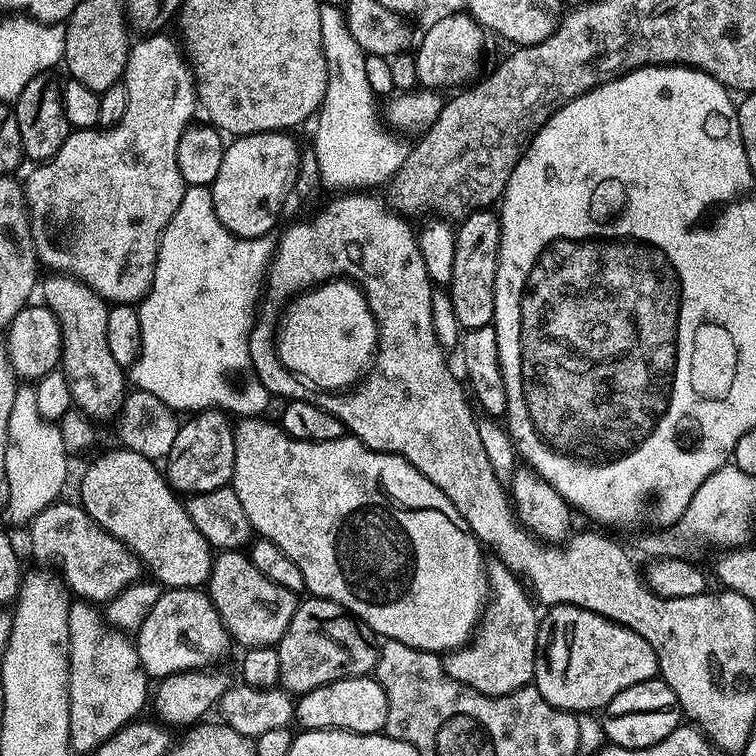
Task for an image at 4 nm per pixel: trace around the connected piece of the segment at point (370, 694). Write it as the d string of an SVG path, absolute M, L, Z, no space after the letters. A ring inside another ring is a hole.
M371 675L342 678L326 686L318 686L318 690L303 693L294 704L294 716L298 724L300 720L301 729L357 732L363 736L383 733L387 713L386 694Z

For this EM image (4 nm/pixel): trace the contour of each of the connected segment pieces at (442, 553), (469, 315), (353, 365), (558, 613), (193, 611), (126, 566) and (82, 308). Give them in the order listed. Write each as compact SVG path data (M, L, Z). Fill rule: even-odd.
M245 416L237 419L234 424L236 441L234 442L234 470L230 486L238 494L238 502L242 502L242 510L246 510L246 518L250 518L252 531L257 537L274 542L291 558L298 570L302 570L305 589L313 597L321 600L333 600L342 605L347 612L351 612L357 620L370 626L377 637L394 642L406 642L406 646L414 646L418 650L447 654L469 643L474 629L482 615L486 603L488 581L486 577L486 560L480 557L482 545L477 540L470 526L454 510L450 498L426 478L410 462L392 452L375 452L370 450L361 440L351 434L342 438L334 438L330 442L317 440L299 440L287 436L279 423L268 421L268 418Z
M492 210L470 212L459 221L455 233L454 274L450 274L446 285L448 300L452 303L452 316L464 330L492 324L494 321L494 282L498 274L498 254L500 253L500 217Z
M347 278L329 280L297 295L285 307L276 333L281 362L320 390L351 389L373 363L377 343L376 319L368 300Z
M558 604L545 612L539 617L534 686L550 706L592 714L595 708L604 709L622 690L657 675L656 655L642 634L573 604Z
M169 588L161 591L154 610L146 614L146 622L142 622L139 632L135 633L134 643L149 677L163 678L175 672L208 670L216 666L228 652L230 637L207 591Z
M79 503L51 504L37 514L31 522L32 548L40 556L56 556L60 563L62 579L77 597L88 602L107 602L113 600L123 589L141 579L142 563L122 541L114 538Z
M52 274L49 277L49 280L42 284L42 300L60 323L60 364L68 380L71 403L93 421L108 420L111 416L112 419L119 417L126 395L126 372L118 366L118 362L114 362L114 357L110 355L110 345L106 343L109 305L90 286L86 286L74 276Z

